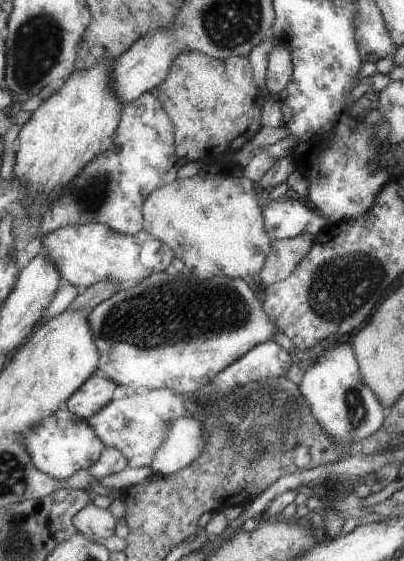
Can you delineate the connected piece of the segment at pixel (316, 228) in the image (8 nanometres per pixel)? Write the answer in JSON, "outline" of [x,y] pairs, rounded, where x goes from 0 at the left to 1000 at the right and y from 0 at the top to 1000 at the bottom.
{"outline":[[[735,357],[666,358],[651,367],[651,383],[658,408],[668,414],[673,426],[725,426],[755,415],[790,419],[809,401],[809,390],[785,376],[775,376],[770,365],[757,367]]]}

